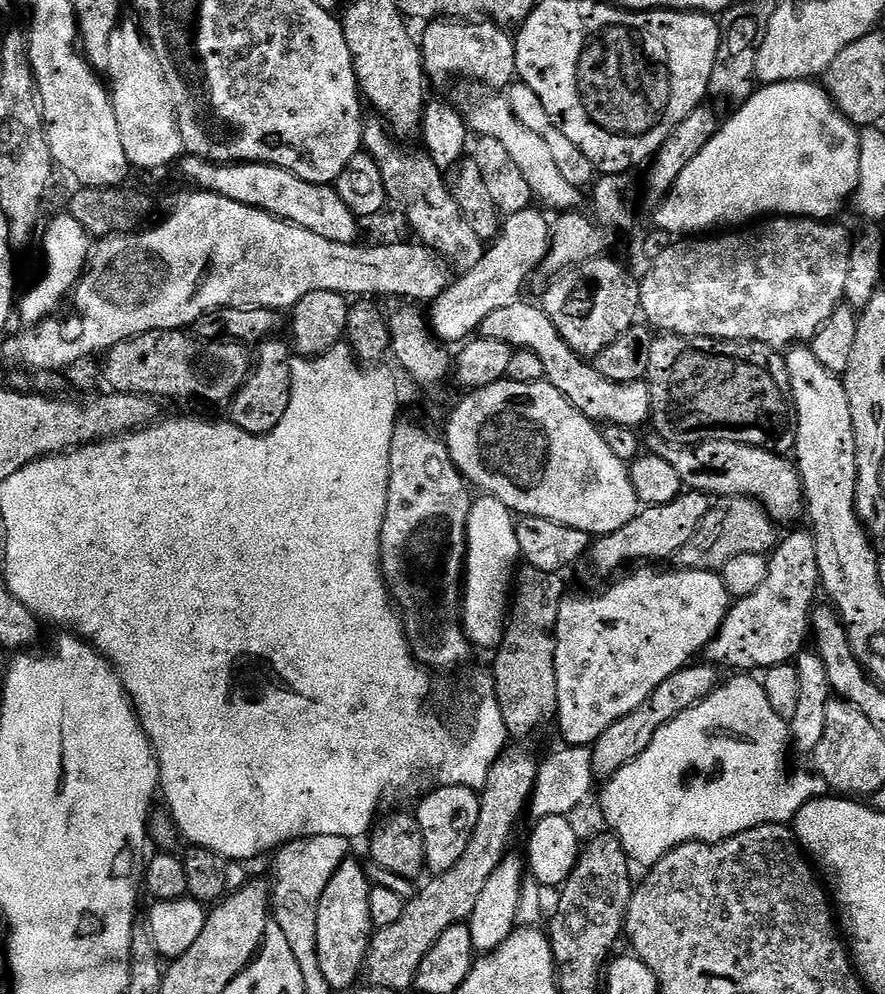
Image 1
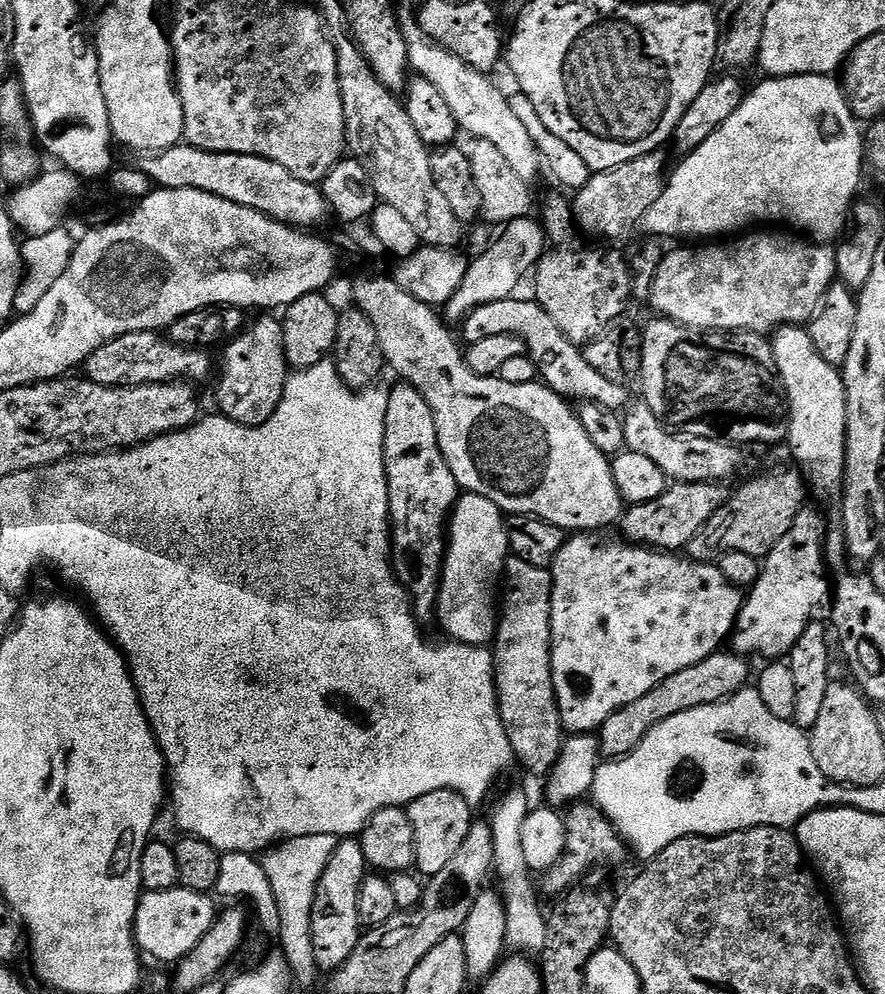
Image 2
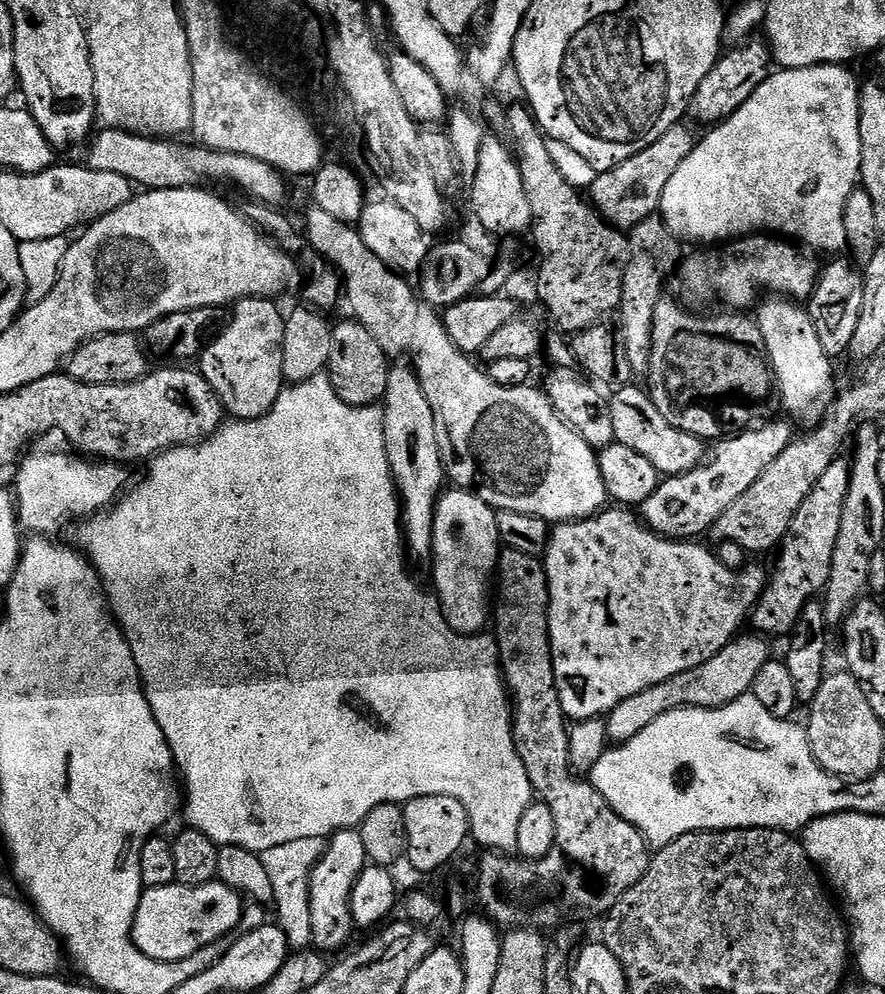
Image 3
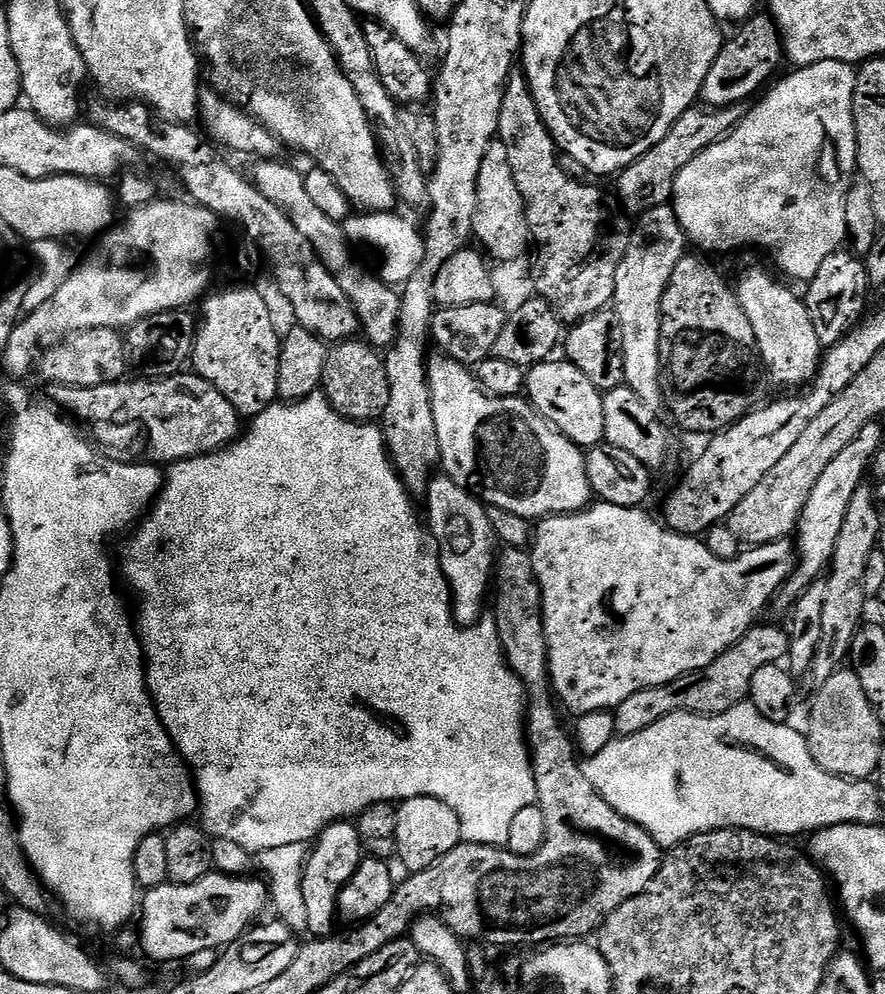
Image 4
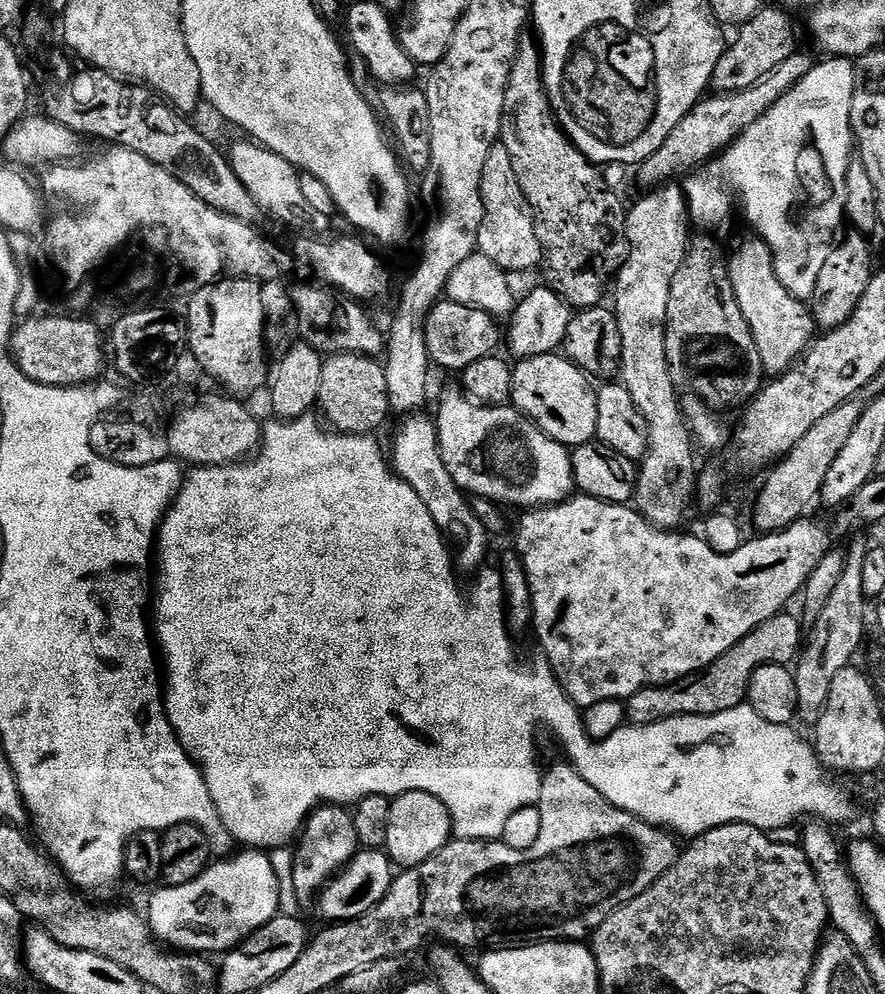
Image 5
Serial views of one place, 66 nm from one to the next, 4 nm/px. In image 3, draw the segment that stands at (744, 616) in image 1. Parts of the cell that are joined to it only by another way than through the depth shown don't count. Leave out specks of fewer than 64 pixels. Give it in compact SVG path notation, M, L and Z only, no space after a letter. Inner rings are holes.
M847 459L832 460L822 478L814 482L814 490L810 490L802 506L798 506L798 514L794 514L790 530L786 530L784 541L775 553L776 569L771 569L768 586L750 613L750 624L756 627L753 629L759 635L787 637L794 630L804 607L813 603L828 584L830 566L834 562L834 542L838 542L838 530L842 530L842 506L846 506L851 469Z

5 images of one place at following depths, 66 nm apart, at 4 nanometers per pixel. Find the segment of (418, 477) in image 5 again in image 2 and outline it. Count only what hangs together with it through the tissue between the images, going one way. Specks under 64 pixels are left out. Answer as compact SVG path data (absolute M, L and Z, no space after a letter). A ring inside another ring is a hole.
M461 495L448 522L450 543L444 553L442 599L435 615L444 623L445 637L461 644L479 644L494 636L494 604L492 591L502 584L502 569L510 555L505 513L490 498Z

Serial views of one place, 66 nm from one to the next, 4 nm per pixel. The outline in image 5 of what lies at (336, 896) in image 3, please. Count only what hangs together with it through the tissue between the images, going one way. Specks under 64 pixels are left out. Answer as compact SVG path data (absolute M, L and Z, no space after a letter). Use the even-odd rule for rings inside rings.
M326 804L314 809L304 821L303 829L295 841L292 853L294 864L294 894L301 909L315 905L324 887L361 851L358 830L354 830L354 818L347 807Z

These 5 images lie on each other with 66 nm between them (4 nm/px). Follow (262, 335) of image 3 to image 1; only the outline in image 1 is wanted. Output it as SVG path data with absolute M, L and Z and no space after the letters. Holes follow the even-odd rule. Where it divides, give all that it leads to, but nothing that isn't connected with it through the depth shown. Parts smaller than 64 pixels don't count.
M269 338L259 341L260 353L255 353L254 363L251 365L249 374L244 380L243 386L236 391L230 405L231 423L237 424L246 434L264 436L286 414L286 406L290 406L290 394L292 393L292 362L293 353L290 351L290 344L287 339Z

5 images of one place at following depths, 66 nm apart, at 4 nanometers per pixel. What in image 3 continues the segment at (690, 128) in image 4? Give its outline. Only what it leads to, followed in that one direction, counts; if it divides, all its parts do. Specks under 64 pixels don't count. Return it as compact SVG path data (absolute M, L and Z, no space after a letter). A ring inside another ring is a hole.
M682 122L674 125L653 146L640 151L618 167L599 173L590 189L590 200L609 224L620 231L630 232L638 222L657 213L671 175L678 170L678 166L693 152L696 145L696 137L685 126Z

